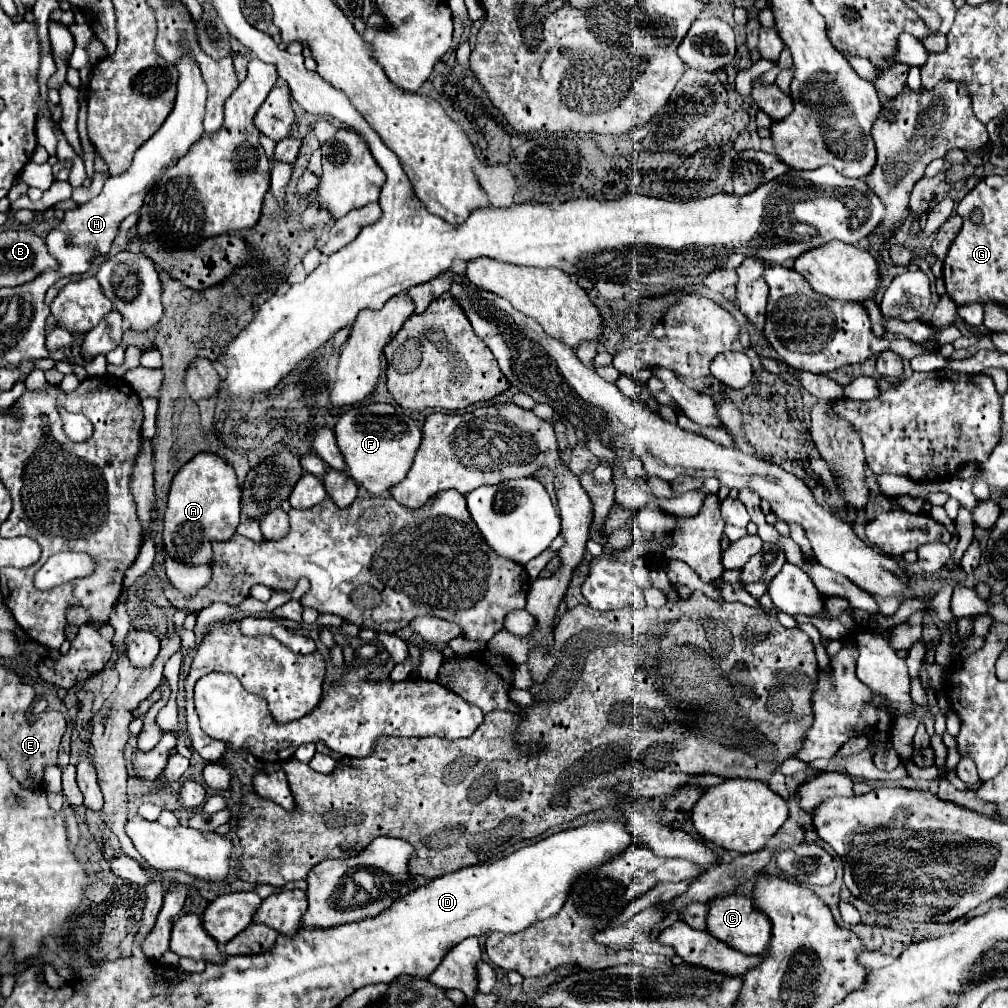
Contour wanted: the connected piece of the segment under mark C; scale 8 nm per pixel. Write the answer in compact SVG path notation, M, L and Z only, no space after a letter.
M731 894L731 896L723 896L723 898L709 902L707 932L743 954L763 956L765 948L771 940L771 920L767 920L767 916L763 916L763 912L753 908L751 898L747 898L743 894Z

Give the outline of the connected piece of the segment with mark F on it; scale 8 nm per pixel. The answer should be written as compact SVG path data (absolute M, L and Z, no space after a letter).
M383 402L359 404L347 410L335 424L335 436L347 466L347 474L375 496L387 492L391 486L403 480L421 444L421 428L417 422Z

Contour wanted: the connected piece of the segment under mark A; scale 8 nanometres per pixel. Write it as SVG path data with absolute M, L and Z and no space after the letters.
M199 452L179 468L165 508L165 552L185 564L209 564L213 540L229 540L239 524L241 488L231 464L211 452Z

